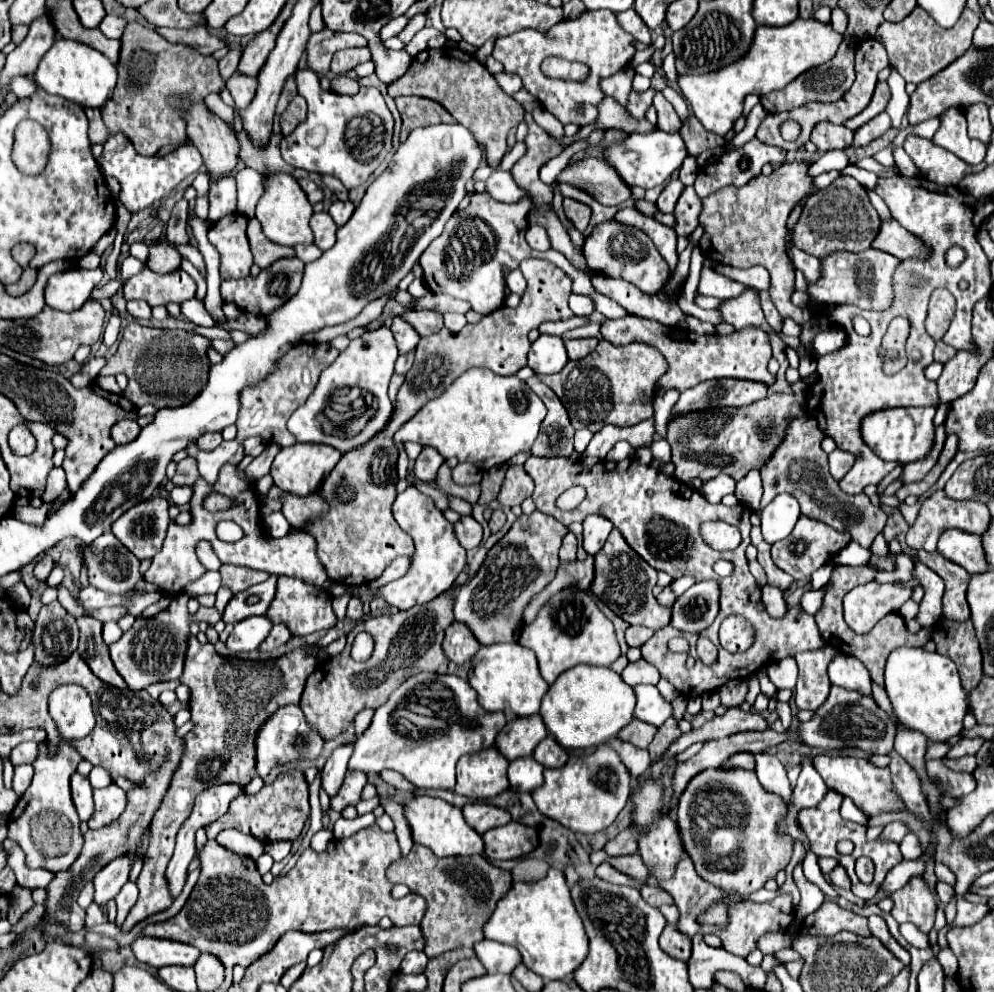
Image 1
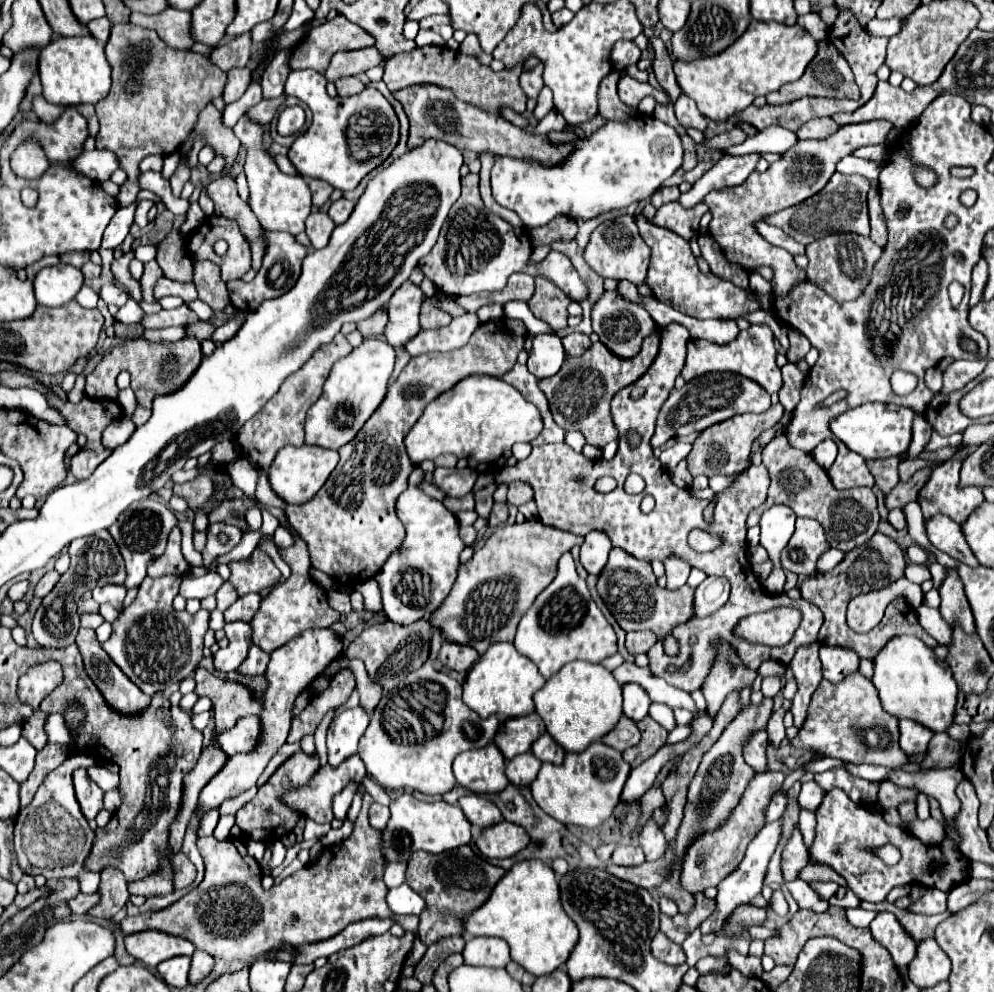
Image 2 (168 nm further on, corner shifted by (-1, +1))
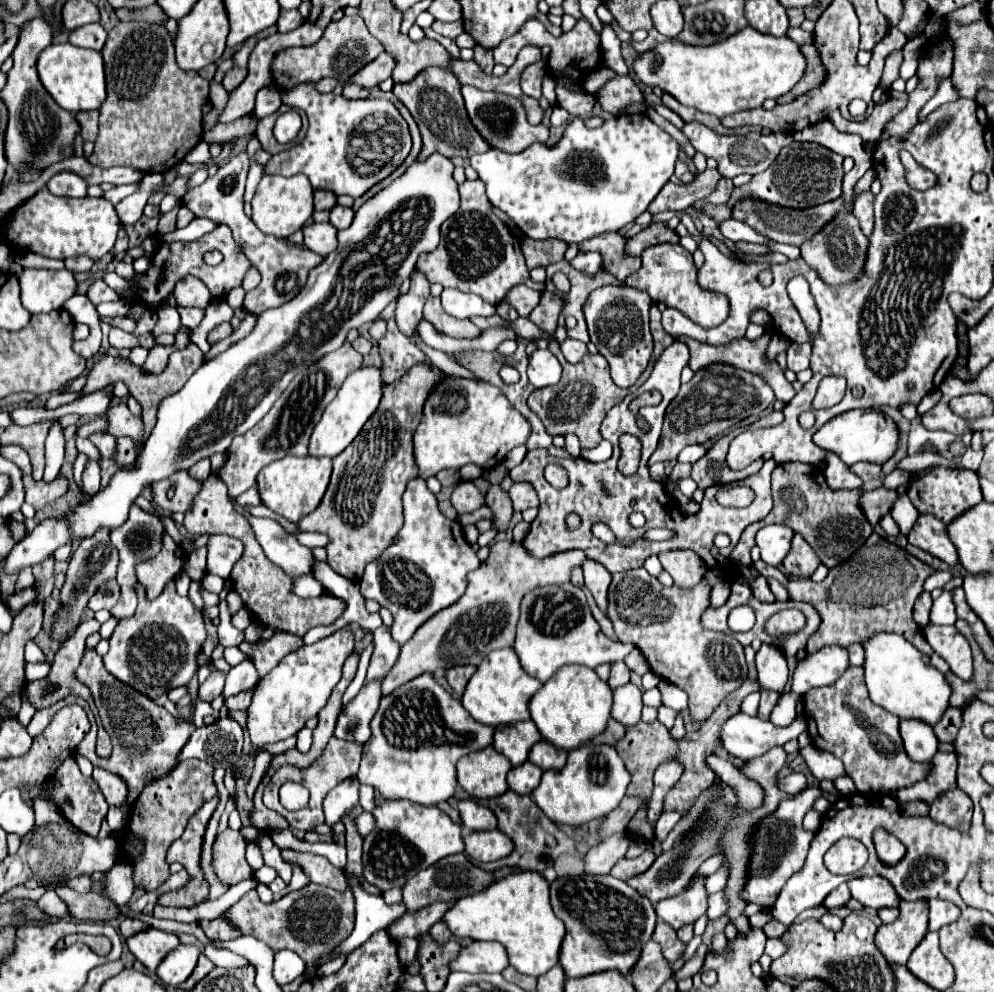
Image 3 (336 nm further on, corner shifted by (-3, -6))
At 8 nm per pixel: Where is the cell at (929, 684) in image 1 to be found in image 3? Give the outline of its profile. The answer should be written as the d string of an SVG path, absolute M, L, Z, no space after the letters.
M880 633L868 639L862 645L866 651L864 671L866 671L866 685L870 691L870 699L890 711L900 719L918 719L928 725L936 725L944 711L950 705L952 689L944 673L940 673L932 663L930 657L920 653L912 643L908 643L902 635Z

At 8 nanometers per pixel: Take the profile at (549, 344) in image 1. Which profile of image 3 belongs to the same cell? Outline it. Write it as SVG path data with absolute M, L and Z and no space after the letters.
M536 349L530 355L528 379L536 389L558 383L560 373L562 373L562 365L560 365L560 361L556 359L556 355L550 349Z

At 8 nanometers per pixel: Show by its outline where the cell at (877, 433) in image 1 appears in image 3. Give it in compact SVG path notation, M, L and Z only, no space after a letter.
M852 409L834 419L830 419L824 427L814 433L814 443L818 447L826 447L840 455L846 465L854 465L858 461L884 465L898 449L900 429L892 417L882 413L880 409Z

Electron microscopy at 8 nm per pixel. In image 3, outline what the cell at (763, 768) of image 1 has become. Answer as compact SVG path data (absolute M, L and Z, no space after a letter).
M736 713L722 725L722 739L724 749L730 755L742 761L750 761L764 755L774 745L784 745L790 739L797 739L806 730L804 717L796 718L788 727L776 727L770 721Z

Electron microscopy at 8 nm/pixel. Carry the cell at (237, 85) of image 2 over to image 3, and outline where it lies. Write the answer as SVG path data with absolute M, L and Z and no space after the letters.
M234 67L234 69L230 69L230 71L226 73L222 85L224 85L224 89L226 89L228 93L232 93L244 79L246 79L246 69L238 69L238 67Z

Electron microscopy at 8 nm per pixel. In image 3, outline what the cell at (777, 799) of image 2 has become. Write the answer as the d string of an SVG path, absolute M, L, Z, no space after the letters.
M720 867L714 874L709 875L705 881L705 889L708 895L714 894L724 887L728 878L728 869Z

